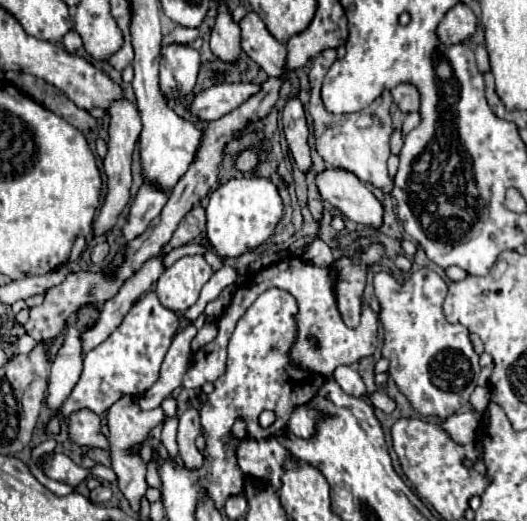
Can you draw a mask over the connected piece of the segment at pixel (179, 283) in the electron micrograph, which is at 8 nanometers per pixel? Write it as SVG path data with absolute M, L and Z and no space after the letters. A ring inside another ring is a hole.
M201 254L179 258L157 280L159 302L173 312L185 312L197 302L199 292L211 274L213 270Z

